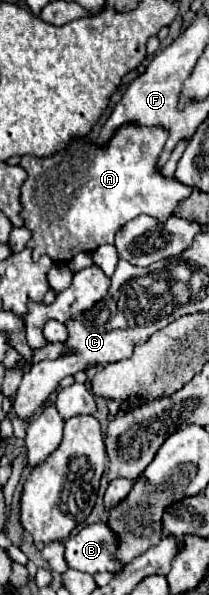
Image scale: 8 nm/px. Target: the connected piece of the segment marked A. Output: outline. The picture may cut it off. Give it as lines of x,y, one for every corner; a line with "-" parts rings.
127,123
115,131
107,145
73,139
63,151
49,157
23,155
19,165
25,167
29,177
21,187
21,217
33,231
27,243
33,259
45,253
55,263
69,263
79,251
93,253
105,243
113,243
115,233
143,213
165,223
193,191
193,187
185,187
175,177
161,173
159,157
167,133
163,127

